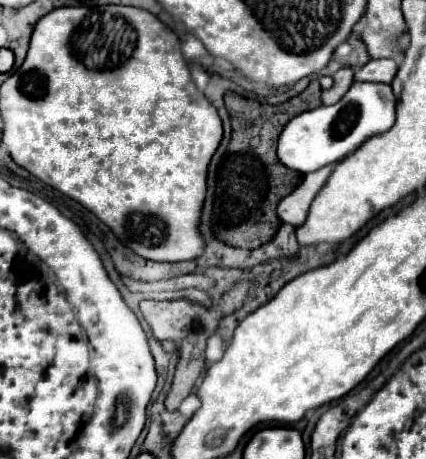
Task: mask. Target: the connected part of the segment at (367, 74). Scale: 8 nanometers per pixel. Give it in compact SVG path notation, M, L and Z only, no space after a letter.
M379 58L379 60L369 60L363 68L355 72L357 82L383 82L391 84L395 72L397 72L397 62L391 58Z

